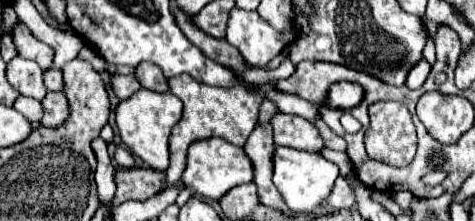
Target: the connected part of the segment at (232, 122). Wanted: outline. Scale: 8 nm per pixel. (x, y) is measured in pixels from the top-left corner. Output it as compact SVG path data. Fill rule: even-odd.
M182 73L172 79L168 79L170 91L182 99L184 103L184 115L178 121L178 125L172 129L170 135L170 167L166 171L166 177L170 183L180 181L182 177L182 159L186 159L186 151L194 141L208 139L208 137L222 137L228 143L234 143L238 147L244 147L248 135L258 123L260 103L264 101L264 95L258 91L248 91L244 85L234 87L214 87L196 81L192 75Z

